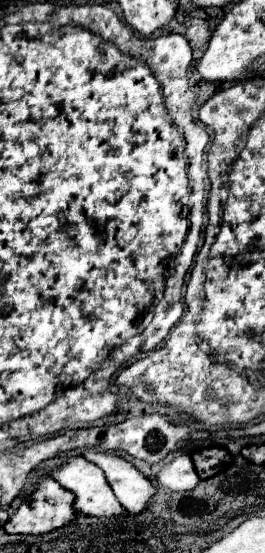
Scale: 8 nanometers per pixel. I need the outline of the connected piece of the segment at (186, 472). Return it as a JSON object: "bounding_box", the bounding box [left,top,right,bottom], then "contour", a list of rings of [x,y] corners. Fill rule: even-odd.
{"bounding_box":[154,454,200,492],"contour":[[[188,454],[176,456],[154,478],[154,482],[158,482],[158,486],[168,488],[168,490],[178,490],[178,492],[192,490],[196,486],[196,480],[200,480],[200,478],[198,478]]]}

